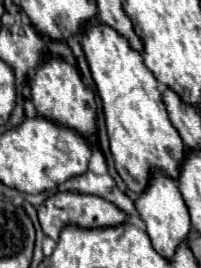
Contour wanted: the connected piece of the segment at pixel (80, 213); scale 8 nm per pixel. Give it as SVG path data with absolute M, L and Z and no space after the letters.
M56 192L50 198L44 200L44 204L38 210L38 220L46 236L58 240L60 230L66 224L76 224L82 228L98 228L98 226L116 226L126 220L126 214L120 212L112 202L92 196L92 194L80 194L80 192Z

